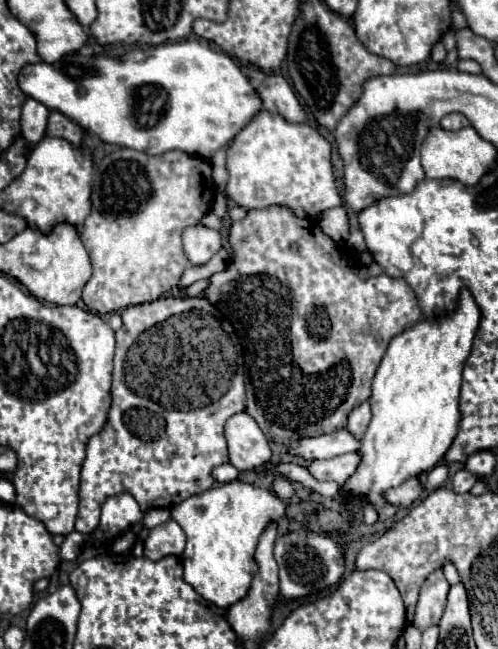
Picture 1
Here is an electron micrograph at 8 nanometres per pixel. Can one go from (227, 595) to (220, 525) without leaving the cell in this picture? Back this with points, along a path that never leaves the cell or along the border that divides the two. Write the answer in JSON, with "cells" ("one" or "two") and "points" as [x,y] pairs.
{"cells":"one","points":[[229,585],[215,562]]}

